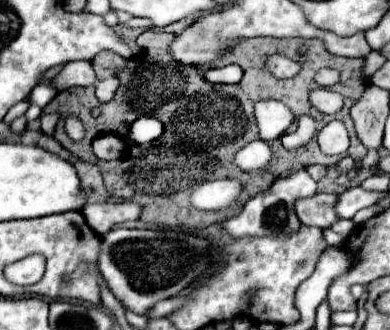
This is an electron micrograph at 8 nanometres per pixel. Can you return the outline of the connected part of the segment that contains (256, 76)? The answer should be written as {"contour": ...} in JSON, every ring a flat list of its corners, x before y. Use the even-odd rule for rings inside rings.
{"contour":[[147,30,139,36,141,52,135,54,133,58,123,58,115,52,101,52,93,58,93,68,95,68,97,78,109,78,115,74,117,66,123,68,123,72,119,74,117,94,111,102,99,104,95,100,93,88,69,88,69,90,59,92,43,108,43,112,75,114,85,122,87,136,81,142,69,140,69,136,63,130,63,124,65,124,63,120,59,120,59,124,55,128,55,140,61,142,63,148,73,152,75,156,89,160,89,162,93,162,91,142,95,140,95,136,115,134,115,136,125,140,125,122,131,126,131,122,139,116,157,116,163,122,163,126,165,126,163,136,151,144,133,144,133,148,131,148,135,154,133,158,129,158,129,154,127,154,127,158,123,156,123,160,119,158,115,162,103,162,103,164,95,162,103,168,103,176,105,176,105,182,109,184,111,196,133,200,133,202,143,206,143,214,141,214,143,222,155,224,155,226,169,226,169,228,177,226,177,210,191,208,189,198,191,198,193,186,207,182,207,180,237,178,245,186,245,192,243,192,245,200,249,200,255,194,269,190,277,178,291,176,293,172,307,168,309,164,323,164,323,166,335,164,333,156,325,156,319,150,317,136,313,136,313,140,309,140,307,146,301,146,295,150,283,148,281,140,271,140,269,142,271,150,273,150,271,166,267,170,255,172,255,174,241,172,233,164,233,156,243,144,259,138,257,122,253,116,253,106,259,100,273,98,273,100,287,104,291,110,297,110,299,114,309,114,311,118,317,120,317,130,321,130,331,120,345,120,349,116,347,110,361,98,361,94,365,92,365,88,369,84,369,80,361,72,363,58,333,56,327,52,327,48,321,40,303,40,301,44,307,46,307,54,297,58,297,62,301,64,301,72,297,76,293,76,291,80,277,80,265,68,265,58,269,54,283,54,283,56,293,58,293,52,299,48,299,44,295,44,295,40,277,40,277,38,239,40,233,46,233,50,227,50,225,58,227,58,227,64,239,64,243,68,243,80,239,84,209,84,203,80,201,68,181,64,171,56,169,46,171,46,173,38,175,36,167,34,167,32],[321,68,333,68,333,70,341,72,339,82,329,86,329,90,339,92,343,96,345,110,341,110,333,116,319,112,309,102,309,92,321,88,315,82,315,74],[91,108,101,108,101,116,93,118,89,112],[107,116,117,116,117,122,115,120,107,122]]}

